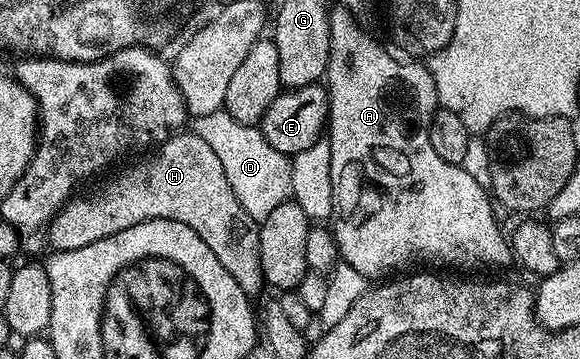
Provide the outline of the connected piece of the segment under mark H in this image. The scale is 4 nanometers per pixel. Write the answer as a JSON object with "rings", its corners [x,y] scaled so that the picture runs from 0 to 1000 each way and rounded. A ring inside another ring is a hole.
{"rings":[[[331,362],[300,368],[290,390],[259,421],[252,446],[224,462],[217,479],[190,496],[183,513],[169,518],[162,535],[148,546],[128,543],[109,577],[98,588],[98,602],[84,621],[81,660],[84,691],[107,702],[109,696],[136,696],[136,685],[157,685],[157,674],[171,674],[171,663],[191,663],[191,652],[205,652],[205,641],[219,641],[226,630],[240,630],[240,618],[255,613],[300,613],[316,618],[316,630],[329,630],[357,685],[364,685],[364,708],[378,719],[384,752],[412,786],[421,813],[441,819],[448,802],[459,799],[457,766],[447,730],[447,652],[445,616],[433,610],[426,585],[412,574],[412,552],[405,552],[405,529],[398,529],[398,507],[391,507],[391,485],[384,485],[384,462],[378,440]]]}

